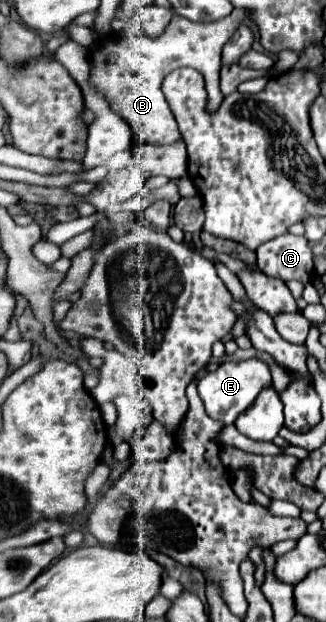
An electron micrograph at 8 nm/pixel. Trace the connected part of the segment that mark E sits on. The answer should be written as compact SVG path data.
M248 359L248 361L226 361L222 365L218 365L216 371L206 373L200 381L198 381L198 395L206 407L206 413L210 417L214 417L216 421L222 421L226 425L234 423L238 419L238 415L242 411L246 411L252 403L254 397L258 397L258 393L272 383L270 377L270 369L266 363L262 363L260 359Z

